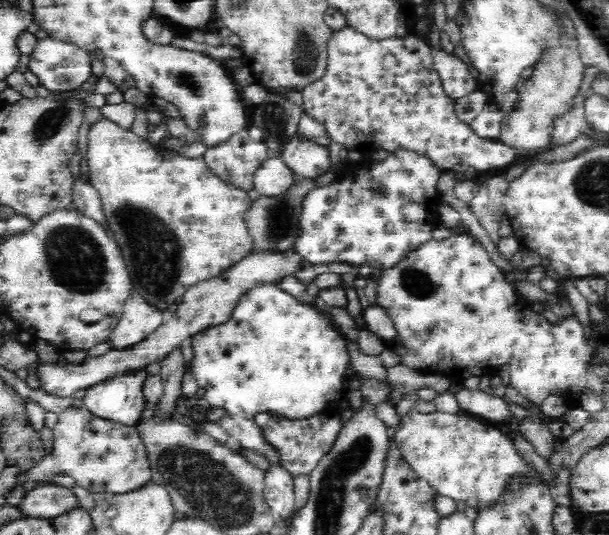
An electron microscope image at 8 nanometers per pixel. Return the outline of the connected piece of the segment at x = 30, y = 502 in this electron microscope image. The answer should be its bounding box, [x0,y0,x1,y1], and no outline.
[17,483,81,519]

